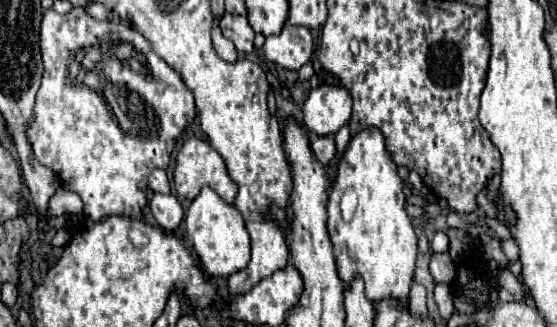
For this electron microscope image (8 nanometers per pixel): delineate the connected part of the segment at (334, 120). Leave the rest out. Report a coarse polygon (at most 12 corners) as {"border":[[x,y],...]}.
{"border":[[318,86],[304,108],[316,136],[336,134],[352,112],[342,86]]}

